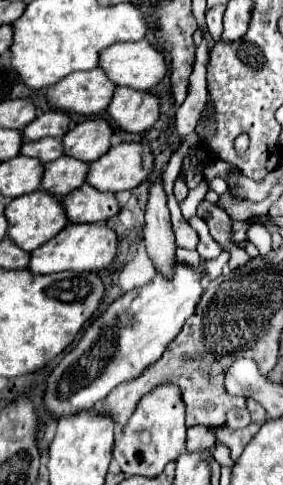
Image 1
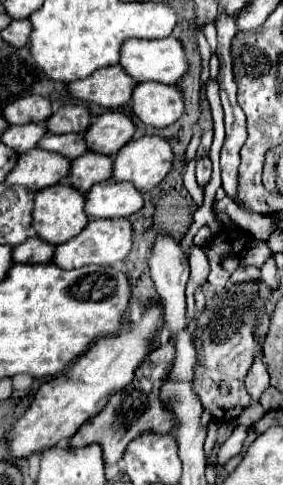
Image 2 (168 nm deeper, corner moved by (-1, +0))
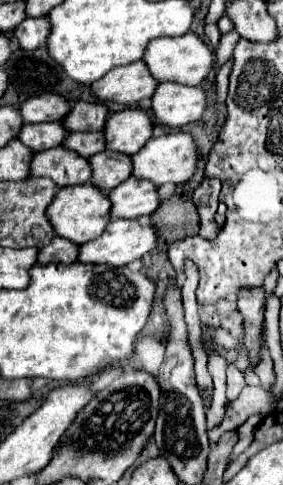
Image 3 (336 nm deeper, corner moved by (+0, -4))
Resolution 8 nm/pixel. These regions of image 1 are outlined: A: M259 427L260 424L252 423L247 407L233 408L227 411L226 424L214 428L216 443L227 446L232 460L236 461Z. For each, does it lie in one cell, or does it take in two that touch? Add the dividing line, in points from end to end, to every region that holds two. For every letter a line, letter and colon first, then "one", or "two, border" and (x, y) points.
A: two, border (251, 423), (239, 428), (232, 428), (225, 424)

